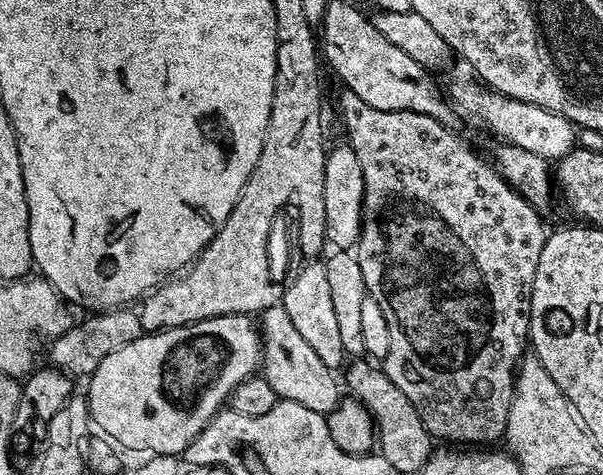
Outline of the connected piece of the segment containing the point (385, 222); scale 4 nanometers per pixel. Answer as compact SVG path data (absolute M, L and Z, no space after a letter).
M345 90L342 96L338 98L337 104L341 107L341 124L345 127L347 142L355 150L355 158L359 158L359 166L363 166L363 214L361 215L361 237L357 239L355 245L355 255L359 262L359 270L363 270L363 282L368 296L375 302L379 302L379 310L383 310L383 318L387 318L387 330L391 334L391 350L387 350L383 361L383 371L387 374L387 378L391 378L391 382L395 382L395 386L399 386L399 390L403 390L403 394L407 394L407 398L411 398L411 406L415 406L415 410L419 414L419 418L423 418L423 426L429 431L430 436L438 441L450 440L453 446L493 446L496 440L500 441L504 437L507 430L507 414L511 410L511 402L513 401L513 383L515 381L515 373L519 367L519 361L527 348L527 337L531 332L531 321L529 319L529 299L531 298L531 290L535 282L535 266L539 266L539 254L543 254L543 246L547 235L547 227L543 221L542 213L537 212L526 202L525 199L506 182L504 176L497 171L492 163L489 164L477 152L469 149L469 144L465 140L460 140L452 131L452 127L446 126L438 122L435 118L431 118L427 114L415 114L414 112L396 112L395 110L375 110L375 106L367 106L367 102L363 102L363 98L359 98L359 94Z

